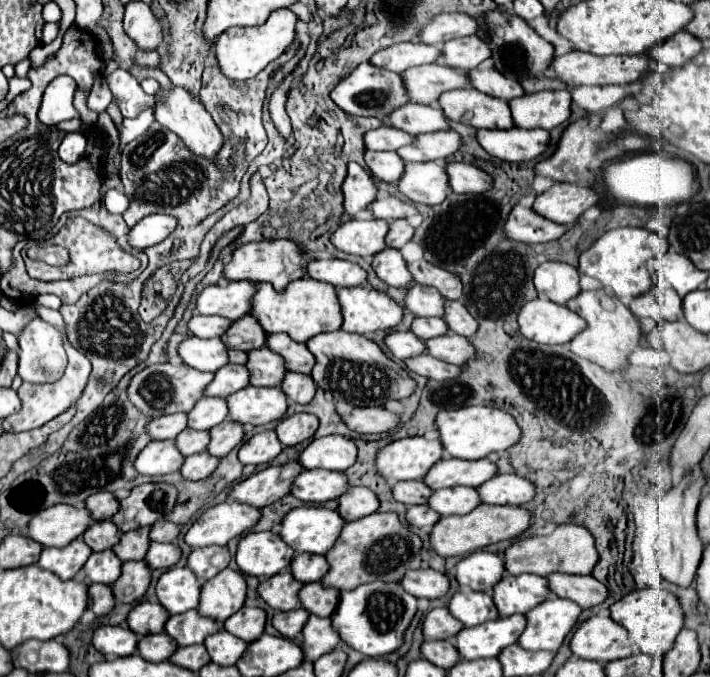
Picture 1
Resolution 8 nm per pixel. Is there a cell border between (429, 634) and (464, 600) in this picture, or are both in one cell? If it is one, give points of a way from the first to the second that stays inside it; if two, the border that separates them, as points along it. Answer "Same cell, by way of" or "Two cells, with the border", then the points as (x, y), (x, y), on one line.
Two cells, with the border (445, 605), (448, 607), (450, 614), (452, 614), (452, 616), (454, 616), (456, 620), (459, 620), (463, 624), (463, 627)

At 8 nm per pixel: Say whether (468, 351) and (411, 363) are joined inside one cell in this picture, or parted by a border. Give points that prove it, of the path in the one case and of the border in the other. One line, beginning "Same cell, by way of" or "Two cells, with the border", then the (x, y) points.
Two cells, with the border (425, 351), (430, 356), (438, 358), (438, 360), (461, 367)

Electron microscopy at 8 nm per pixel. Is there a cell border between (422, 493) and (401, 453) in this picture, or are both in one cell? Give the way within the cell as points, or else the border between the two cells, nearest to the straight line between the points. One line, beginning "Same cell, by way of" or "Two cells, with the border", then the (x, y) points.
Two cells, with the border (392, 486), (395, 483), (401, 481), (423, 481)

